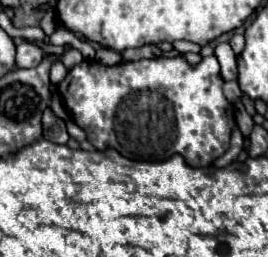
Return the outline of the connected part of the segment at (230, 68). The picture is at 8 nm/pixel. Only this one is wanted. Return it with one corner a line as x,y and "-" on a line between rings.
219,43
215,47
215,57
221,65
221,73
223,73
223,79
225,81
231,81
231,79
237,79
237,59
235,59
235,53
231,51
229,43

